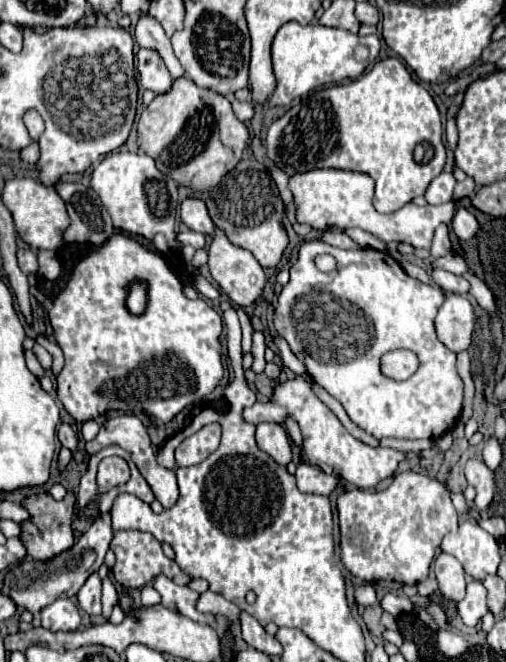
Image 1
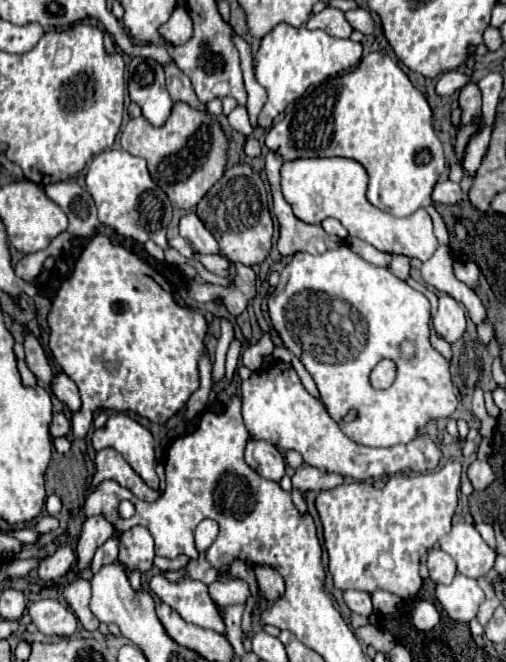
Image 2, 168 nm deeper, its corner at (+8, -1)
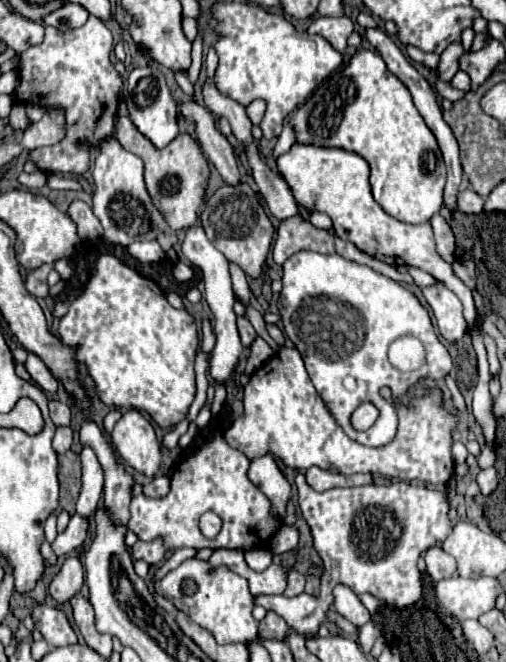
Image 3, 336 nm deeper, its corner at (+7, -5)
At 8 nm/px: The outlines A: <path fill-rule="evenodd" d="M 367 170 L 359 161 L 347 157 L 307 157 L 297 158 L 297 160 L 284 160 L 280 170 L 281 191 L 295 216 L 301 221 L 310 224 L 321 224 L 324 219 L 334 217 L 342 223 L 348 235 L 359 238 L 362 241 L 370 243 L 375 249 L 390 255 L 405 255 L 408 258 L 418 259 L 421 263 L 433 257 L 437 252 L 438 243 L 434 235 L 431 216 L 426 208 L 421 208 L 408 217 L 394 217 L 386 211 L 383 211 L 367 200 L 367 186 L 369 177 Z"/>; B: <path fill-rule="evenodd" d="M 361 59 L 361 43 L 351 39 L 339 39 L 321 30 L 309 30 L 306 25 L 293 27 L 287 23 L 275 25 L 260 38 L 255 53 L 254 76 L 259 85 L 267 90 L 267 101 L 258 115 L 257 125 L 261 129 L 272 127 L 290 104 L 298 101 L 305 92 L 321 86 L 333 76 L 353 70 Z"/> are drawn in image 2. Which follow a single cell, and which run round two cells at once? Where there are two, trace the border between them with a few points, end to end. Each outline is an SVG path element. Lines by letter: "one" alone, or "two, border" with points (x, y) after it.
A: one
B: one

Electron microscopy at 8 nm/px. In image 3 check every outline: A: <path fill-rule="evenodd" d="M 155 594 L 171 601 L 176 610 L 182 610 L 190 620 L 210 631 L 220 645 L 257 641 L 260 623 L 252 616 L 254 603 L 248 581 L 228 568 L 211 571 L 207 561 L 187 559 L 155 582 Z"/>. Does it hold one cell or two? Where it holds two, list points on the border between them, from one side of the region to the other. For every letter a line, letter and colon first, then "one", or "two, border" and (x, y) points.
A: one

